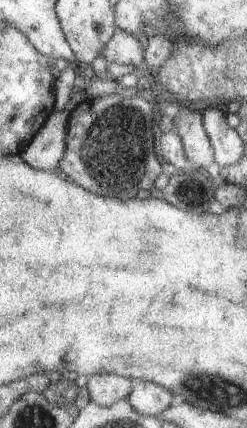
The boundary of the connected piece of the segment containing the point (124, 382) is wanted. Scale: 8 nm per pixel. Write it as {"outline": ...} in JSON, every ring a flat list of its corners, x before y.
{"outline":[[95,374,86,385,90,392,90,401,98,406,112,406,132,392,131,380,113,374]]}

